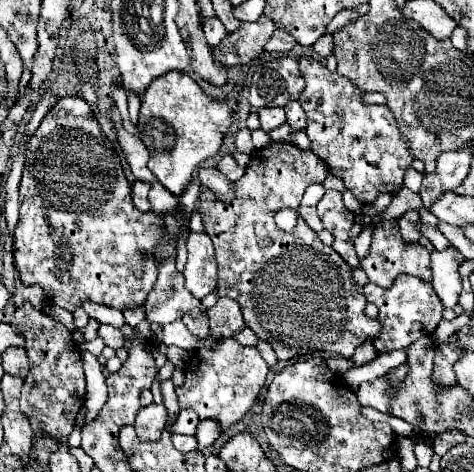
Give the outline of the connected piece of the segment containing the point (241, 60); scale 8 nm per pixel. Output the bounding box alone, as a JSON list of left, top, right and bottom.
[213,15,275,67]

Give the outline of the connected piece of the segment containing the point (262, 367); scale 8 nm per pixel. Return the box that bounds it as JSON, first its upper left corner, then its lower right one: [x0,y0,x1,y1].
[177,341,269,429]

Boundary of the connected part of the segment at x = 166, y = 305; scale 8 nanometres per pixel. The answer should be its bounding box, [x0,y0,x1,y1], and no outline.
[143,245,205,325]

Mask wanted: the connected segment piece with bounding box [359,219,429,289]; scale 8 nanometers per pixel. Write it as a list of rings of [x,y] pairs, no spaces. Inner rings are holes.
[[[391,219],[391,221],[383,221],[381,225],[375,227],[369,255],[365,259],[361,259],[359,267],[367,273],[371,283],[375,283],[375,285],[379,285],[383,289],[389,289],[399,273],[409,273],[409,275],[421,277],[423,281],[429,281],[429,251],[423,249],[419,243],[407,245],[401,239],[397,219]]]

